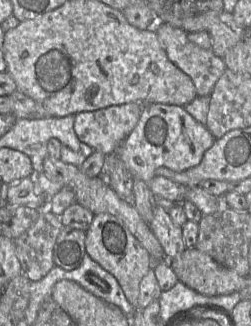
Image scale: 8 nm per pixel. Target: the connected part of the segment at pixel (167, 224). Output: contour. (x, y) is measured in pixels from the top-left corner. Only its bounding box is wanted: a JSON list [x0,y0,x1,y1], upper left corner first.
[149,205,186,260]

